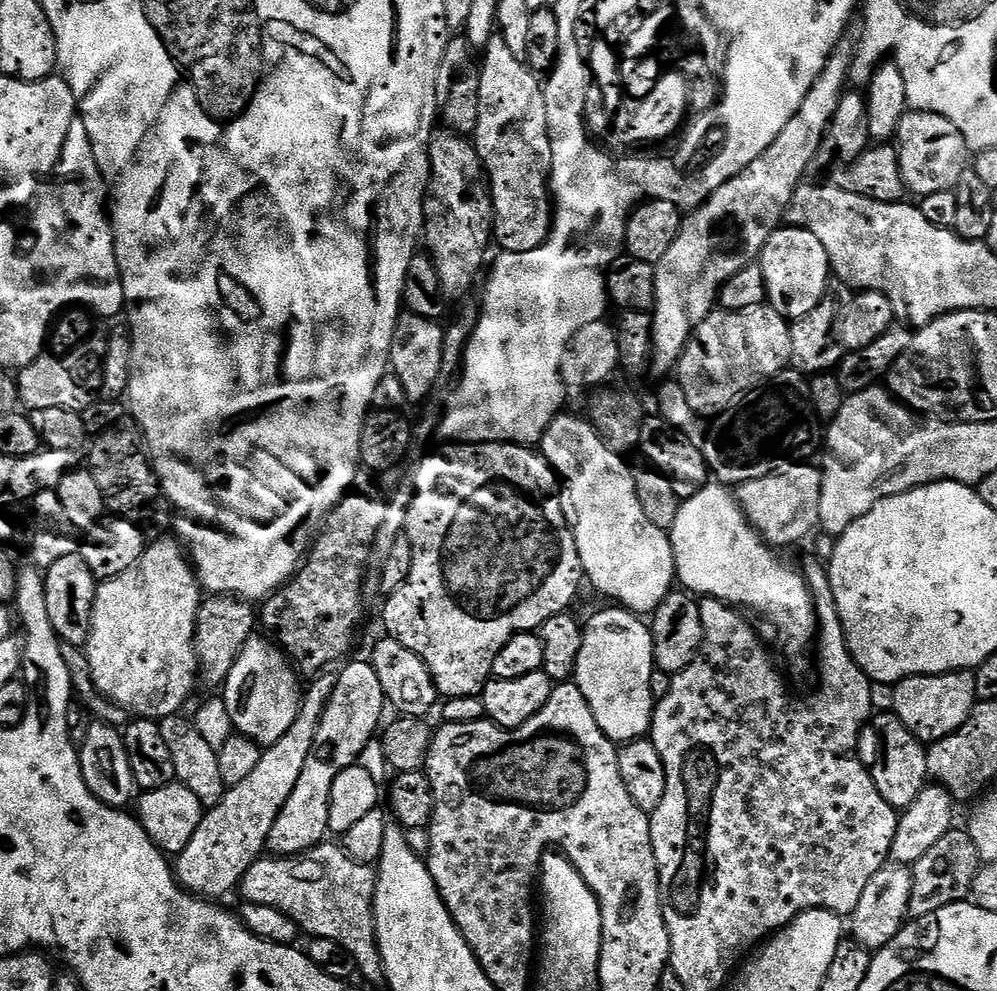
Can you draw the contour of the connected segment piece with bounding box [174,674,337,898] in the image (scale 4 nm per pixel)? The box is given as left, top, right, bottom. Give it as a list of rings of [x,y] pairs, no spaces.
[[[321,674],[309,683],[312,684],[309,688],[307,685],[294,726],[290,726],[278,742],[263,749],[258,766],[238,785],[229,787],[222,802],[205,811],[198,830],[194,830],[194,838],[190,838],[186,850],[179,852],[174,860],[176,878],[183,888],[195,896],[224,898],[220,896],[239,889],[246,870],[265,855],[270,830],[274,830],[274,822],[290,794],[294,794],[298,774],[302,774],[302,766],[306,766],[306,758],[310,758],[318,726],[334,694],[336,679],[335,675]]]

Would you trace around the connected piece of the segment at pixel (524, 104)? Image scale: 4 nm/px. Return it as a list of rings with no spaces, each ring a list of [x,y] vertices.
[[[497,34],[482,49],[484,62],[479,65],[478,120],[472,141],[484,166],[489,183],[493,210],[493,237],[500,248],[510,253],[529,253],[548,240],[552,232],[554,200],[550,195],[550,173],[553,166],[553,146],[548,137],[546,98],[537,73],[525,61],[514,58],[510,46]]]

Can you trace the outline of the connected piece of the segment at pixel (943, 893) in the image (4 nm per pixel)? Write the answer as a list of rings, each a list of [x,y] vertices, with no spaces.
[[[968,831],[948,832],[946,838],[941,838],[926,855],[911,865],[913,892],[910,896],[908,916],[912,920],[917,920],[942,910],[942,906],[967,901],[972,895],[972,883],[980,873],[981,867],[978,846],[974,846]]]

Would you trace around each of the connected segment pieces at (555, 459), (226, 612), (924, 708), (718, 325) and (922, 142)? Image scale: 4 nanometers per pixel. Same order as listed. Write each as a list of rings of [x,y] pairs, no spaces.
[[[556,415],[538,444],[539,451],[566,489],[572,533],[587,583],[619,607],[651,614],[677,583],[669,533],[646,518],[642,502],[638,502],[638,490],[634,490],[633,469],[624,461],[627,459],[610,450],[581,416]]]
[[[215,595],[206,606],[201,607],[196,619],[196,658],[198,672],[210,687],[219,689],[228,680],[230,670],[234,670],[234,662],[242,654],[242,650],[252,639],[258,628],[258,612],[249,601],[238,596]]]
[[[971,671],[942,672],[939,676],[907,676],[894,686],[894,706],[892,712],[919,740],[931,746],[936,741],[946,738],[959,730],[972,717],[972,709],[976,707],[976,691],[974,690],[974,675]]]
[[[767,303],[762,306],[750,306],[750,310],[714,310],[688,339],[688,345],[678,361],[678,383],[682,390],[686,390],[690,410],[697,412],[701,418],[715,418],[727,408],[731,408],[747,392],[754,391],[780,375],[791,362],[792,330],[789,321],[785,320],[782,314],[778,314],[778,310],[774,310]]]
[[[909,110],[904,113],[894,137],[898,162],[902,166],[905,189],[919,198],[938,194],[938,190],[953,190],[970,164],[970,149],[958,126],[950,118],[933,112]]]

